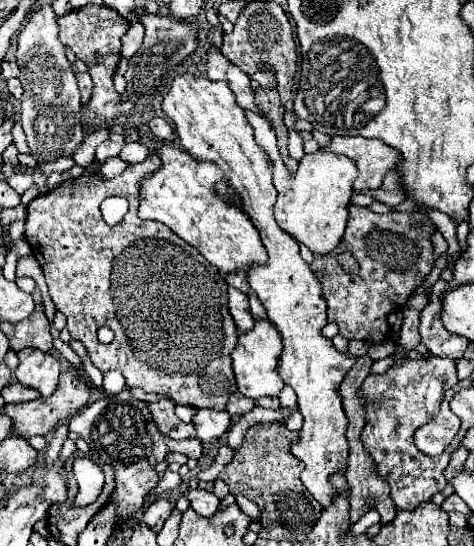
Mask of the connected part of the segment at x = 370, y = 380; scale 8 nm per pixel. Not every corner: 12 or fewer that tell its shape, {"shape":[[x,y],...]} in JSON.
{"shape":[[452,358],[394,360],[360,386],[360,440],[398,510],[442,492],[452,450],[414,432],[458,382]]}

